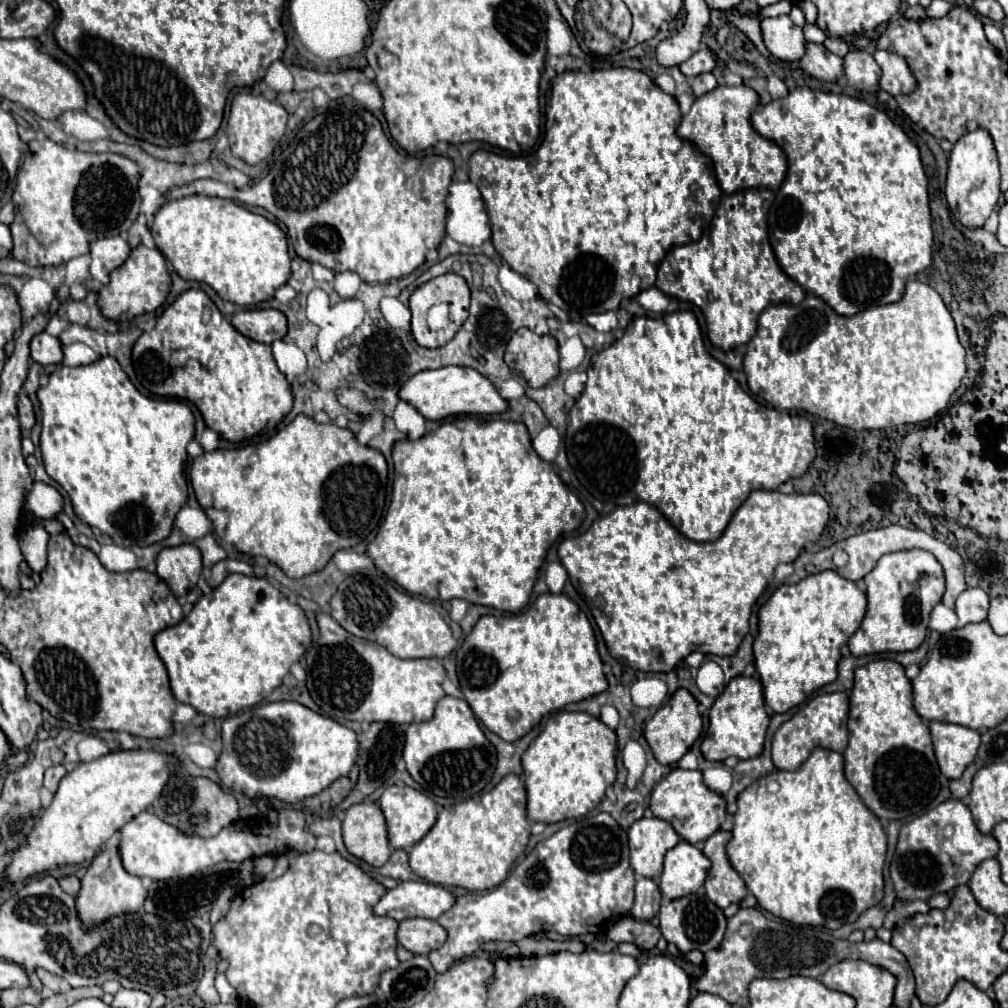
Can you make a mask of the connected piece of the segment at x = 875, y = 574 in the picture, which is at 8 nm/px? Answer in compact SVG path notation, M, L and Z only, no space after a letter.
M923 549L889 553L879 559L875 569L867 573L863 581L865 581L865 593L867 593L867 613L857 633L849 639L851 655L859 657L859 655L873 655L873 653L903 653L903 651L917 649L927 635L929 613L941 601L941 595L945 591L943 571L937 559Z

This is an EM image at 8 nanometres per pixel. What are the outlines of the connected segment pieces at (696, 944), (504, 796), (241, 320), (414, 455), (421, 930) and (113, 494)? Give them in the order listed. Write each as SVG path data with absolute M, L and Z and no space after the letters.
M693 893L687 897L675 899L675 901L663 901L659 919L661 919L659 929L661 929L663 937L667 939L667 943L677 945L677 949L683 953L687 953L691 949L699 949L705 953L705 951L719 947L723 933L725 933L725 923L727 923L723 911L701 893Z
M505 775L505 779L501 779L491 791L479 793L468 798L467 801L441 809L431 831L419 843L415 843L409 853L409 865L413 873L417 873L427 883L435 883L443 887L463 887L467 891L485 891L497 887L499 883L505 881L511 865L527 847L531 835L529 833L531 823L527 819L525 805L527 799L521 779L517 775Z
M253 309L239 311L231 319L233 327L245 337L259 343L273 343L287 333L287 317L277 309Z
M461 417L449 423L443 423L439 429L427 433L425 437L417 441L397 441L393 445L393 465L395 465L395 479L393 479L393 493L391 493L391 503L385 515L383 525L379 527L379 533L375 541L367 545L367 555L373 559L375 567L383 571L391 581L401 585L407 593L413 595L423 595L429 599L439 599L439 601L449 601L453 597L465 599L469 603L477 605L487 605L495 607L499 611L515 613L523 609L529 603L529 595L533 591L537 571L545 559L547 549L563 535L569 531L575 531L583 517L585 509L579 499L575 499L565 485L561 483L559 475L555 473L553 465L543 461L535 449L531 447L531 439L527 433L527 427L523 423L513 423L513 421L503 421L503 419L471 419L471 417Z
M403 919L397 929L397 943L411 953L427 955L445 943L445 929L433 919Z
M99 357L85 367L57 367L49 383L37 391L41 405L41 455L49 477L69 495L75 515L107 533L115 543L147 547L171 533L177 511L187 501L183 463L187 443L193 439L193 413L177 399L149 399L141 395L115 357Z

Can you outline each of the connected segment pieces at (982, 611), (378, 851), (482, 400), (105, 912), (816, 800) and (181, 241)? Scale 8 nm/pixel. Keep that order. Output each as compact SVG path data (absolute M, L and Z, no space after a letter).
M967 587L955 603L955 611L959 617L957 627L965 627L969 623L981 623L987 619L989 611L989 595L981 587Z
M375 803L351 805L345 811L343 841L353 857L373 865L375 869L389 861L391 851L387 843L385 817Z
M455 365L421 371L413 375L413 379L409 379L405 387L401 387L399 397L411 403L425 419L431 421L439 421L449 415L495 415L509 409L509 403L499 395L493 381L489 381L485 375L471 367Z
M109 841L109 843L105 843L103 851L99 851L95 855L85 877L81 879L81 891L75 899L75 907L77 907L77 915L81 919L83 929L95 929L97 925L101 925L117 915L141 911L145 899L147 899L147 891L141 885L141 879L135 875L129 875L121 867L121 857L117 855L117 843Z
M817 747L811 757L803 763L797 771L773 771L755 783L751 783L739 797L737 797L737 813L733 817L733 837L727 843L727 857L733 869L741 875L745 881L749 893L755 895L761 909L769 911L775 917L781 917L785 921L797 923L797 925L823 925L827 929L839 929L845 923L853 923L865 909L877 905L883 899L883 863L885 863L885 851L887 851L887 835L879 823L879 819L861 803L859 795L851 787L851 783L843 775L843 755L835 751L825 751Z
M189 195L167 201L155 215L151 235L181 279L207 283L223 301L241 307L271 299L291 275L285 233L229 199Z

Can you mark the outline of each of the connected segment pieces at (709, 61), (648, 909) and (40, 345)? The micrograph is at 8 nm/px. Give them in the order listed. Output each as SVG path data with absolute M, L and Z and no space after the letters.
M701 49L697 51L693 57L689 57L687 61L683 61L679 65L681 73L685 77L695 77L699 73L705 73L705 71L713 71L713 67L717 65L717 61L713 59L713 53L709 49Z
M637 879L635 885L635 903L629 911L629 915L637 921L649 921L657 911L661 903L661 893L659 887L653 879Z
M39 333L31 339L31 361L41 363L41 365L51 365L51 363L61 363L63 351L61 343L57 337L51 337L49 333Z

